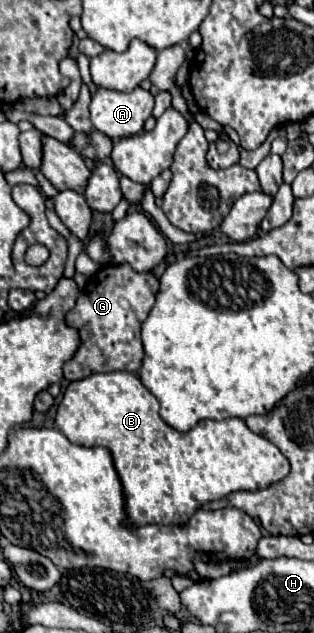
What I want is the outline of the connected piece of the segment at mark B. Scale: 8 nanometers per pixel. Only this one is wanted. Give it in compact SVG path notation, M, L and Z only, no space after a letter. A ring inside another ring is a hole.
M95 372L67 386L55 416L61 432L79 446L105 446L113 454L121 478L127 514L133 524L183 524L203 502L225 498L237 490L261 490L289 474L289 460L265 436L247 428L245 420L201 420L195 428L179 432L167 426L159 416L159 400L143 386L133 372Z

